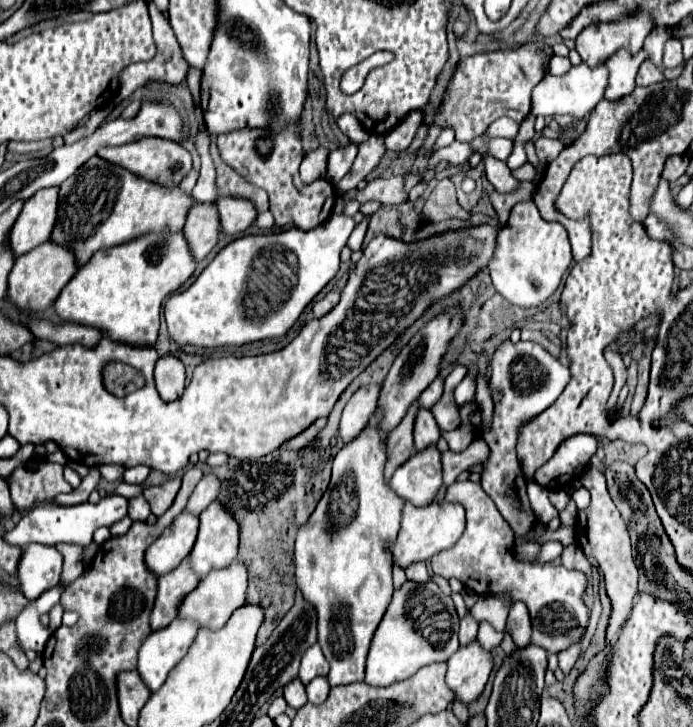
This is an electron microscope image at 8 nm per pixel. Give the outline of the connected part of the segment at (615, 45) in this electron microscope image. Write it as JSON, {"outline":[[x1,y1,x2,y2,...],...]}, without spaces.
{"outline":[[636,11,614,23,588,25,576,37,576,51,590,67,602,65,620,49,638,53,646,35,654,29,654,17,648,11]]}

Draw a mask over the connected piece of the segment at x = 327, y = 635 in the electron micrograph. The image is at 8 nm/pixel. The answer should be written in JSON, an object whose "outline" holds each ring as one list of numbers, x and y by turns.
{"outline":[[378,415,370,417,366,429,352,443,344,445,332,463,332,481,322,495,318,507,308,517,308,521,298,529,294,543,294,563,296,563,296,585,304,599,314,605,318,613,318,645,322,647,328,663,330,685,348,685,364,679,364,663,372,635,392,599,392,563,386,543,394,543,400,529,400,511,404,499,400,499,384,481,384,461,386,449,384,441,376,431]]}

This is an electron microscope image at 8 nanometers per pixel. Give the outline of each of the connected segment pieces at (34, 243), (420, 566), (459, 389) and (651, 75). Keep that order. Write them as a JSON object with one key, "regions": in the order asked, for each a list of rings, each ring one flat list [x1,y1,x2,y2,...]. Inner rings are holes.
{"regions":[[[58,187,42,189,24,203,10,231,10,249,14,257,20,257,30,249,42,245,44,241,48,241,56,221,56,207,58,207]],[[412,563,410,567,406,567,406,577,418,583,428,581,428,571,426,571,426,563]],[[467,374,464,381,462,381,460,385,456,385,456,389,454,389,454,401,456,401,456,403,468,403,468,401,474,401,474,393,476,393,474,383,470,381,470,377]],[[646,59,646,61,640,65,638,77,636,77,636,85,638,85,638,87,648,87,648,85,654,85,654,83,660,83,660,81,664,81,662,69,658,69,650,59]]]}

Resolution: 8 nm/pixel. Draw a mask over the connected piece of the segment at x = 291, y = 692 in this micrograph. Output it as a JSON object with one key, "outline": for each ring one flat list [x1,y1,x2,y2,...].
{"outline":[[296,677,296,679,292,679,286,687,284,687,284,699,286,699,286,703,290,705,290,707,294,707,294,709,298,709,298,707,302,707,304,703,306,703,306,691,304,691,304,685,302,685,302,681]]}

